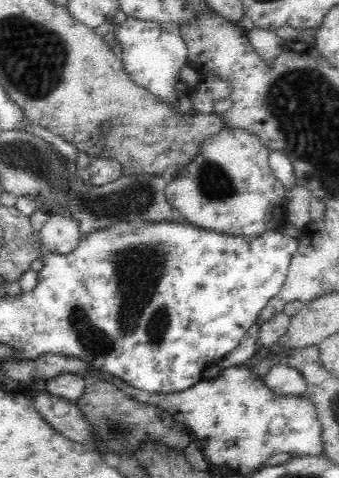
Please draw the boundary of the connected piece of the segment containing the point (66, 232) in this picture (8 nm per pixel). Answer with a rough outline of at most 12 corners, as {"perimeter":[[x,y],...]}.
{"perimeter":[[49,214],[40,229],[49,252],[67,254],[80,243],[80,222]]}

